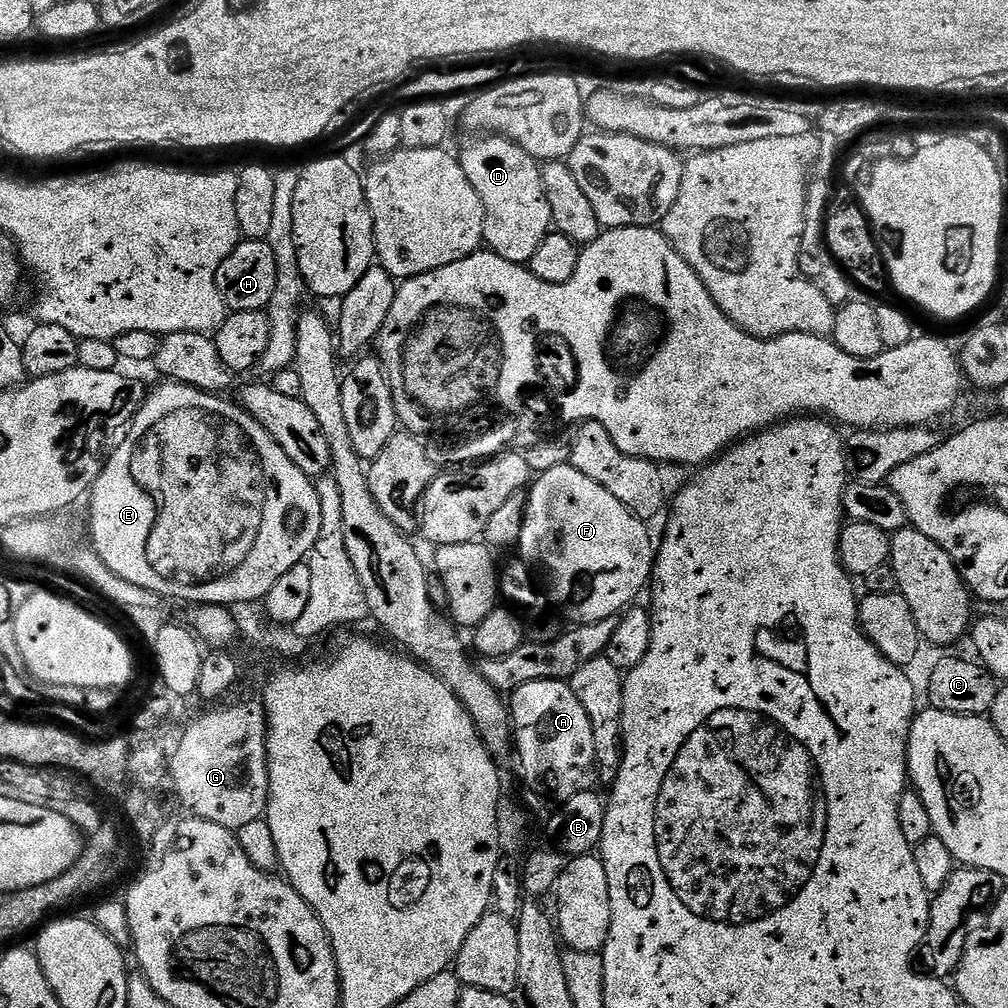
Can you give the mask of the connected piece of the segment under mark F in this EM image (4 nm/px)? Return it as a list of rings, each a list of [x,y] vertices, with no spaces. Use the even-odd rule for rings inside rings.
[[[566,463],[535,477],[528,492],[518,552],[537,569],[544,568],[548,575],[548,592],[557,604],[555,607],[565,617],[568,615],[576,624],[593,624],[619,617],[635,601],[632,599],[643,588],[645,591],[649,587],[658,548],[654,540],[652,544],[648,527],[645,521],[622,506],[622,502],[618,502],[618,498],[614,498],[606,486],[598,486],[594,478],[586,478],[586,474],[573,468],[571,463]]]

